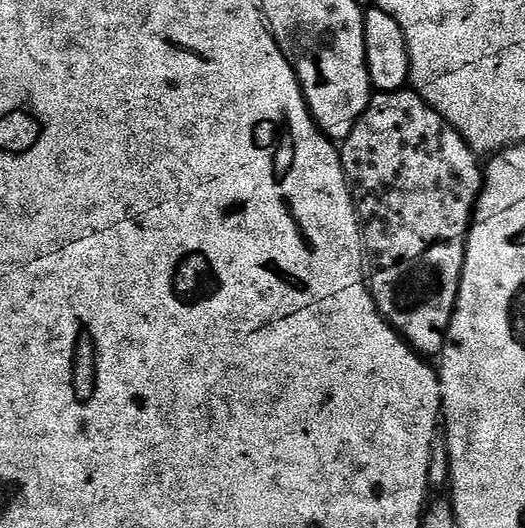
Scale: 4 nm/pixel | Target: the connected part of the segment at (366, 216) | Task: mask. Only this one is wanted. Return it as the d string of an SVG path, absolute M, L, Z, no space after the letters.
M404 88L389 93L374 93L369 99L369 107L363 116L351 128L349 135L339 146L341 163L345 169L345 179L349 181L349 190L353 194L353 203L357 209L357 219L361 221L361 233L365 239L365 253L371 263L367 274L369 291L373 293L375 304L384 318L393 325L394 330L409 343L409 346L422 356L440 355L445 346L445 337L455 312L455 304L459 296L459 284L463 276L465 263L465 242L469 239L469 224L473 221L473 208L481 194L483 185L483 166L478 155L465 143L463 136L435 108L431 108L412 89Z

